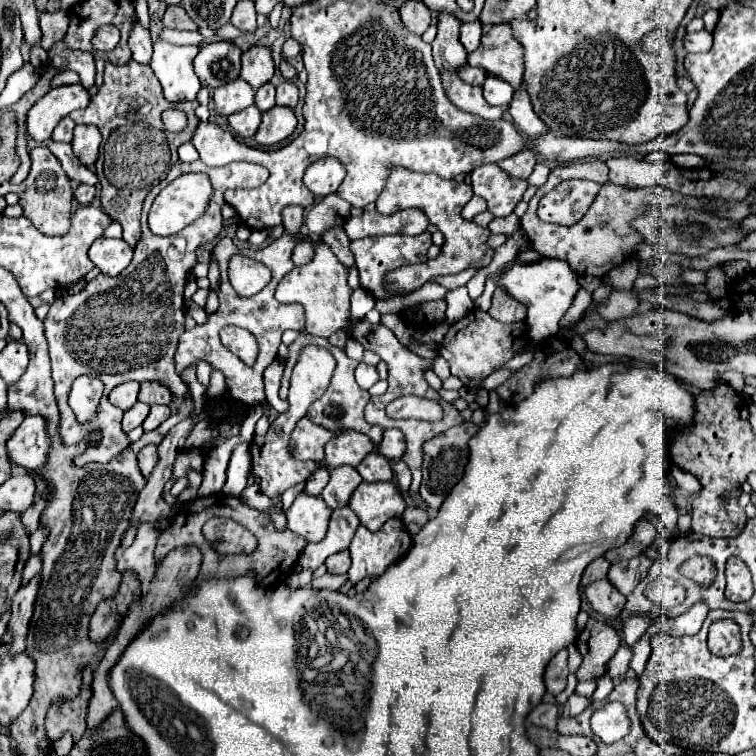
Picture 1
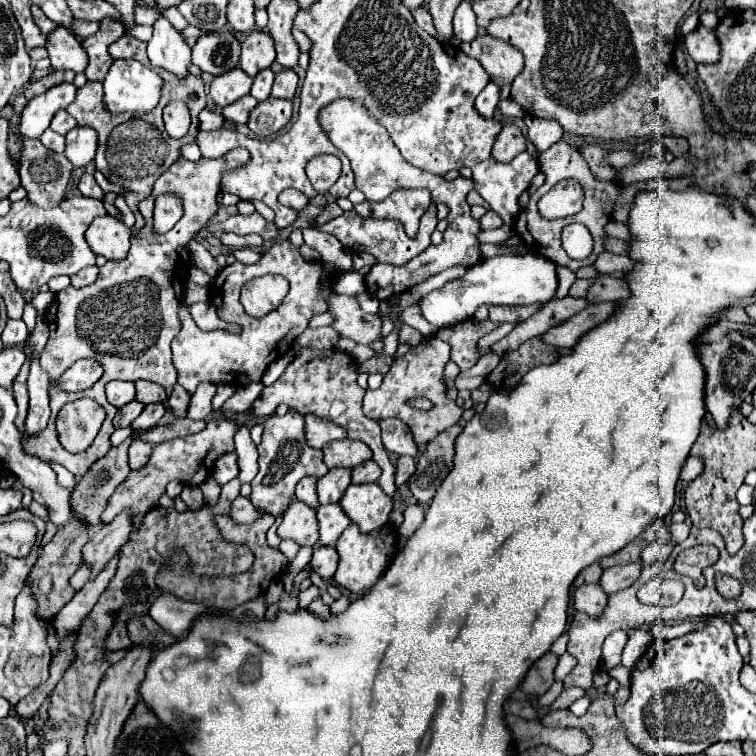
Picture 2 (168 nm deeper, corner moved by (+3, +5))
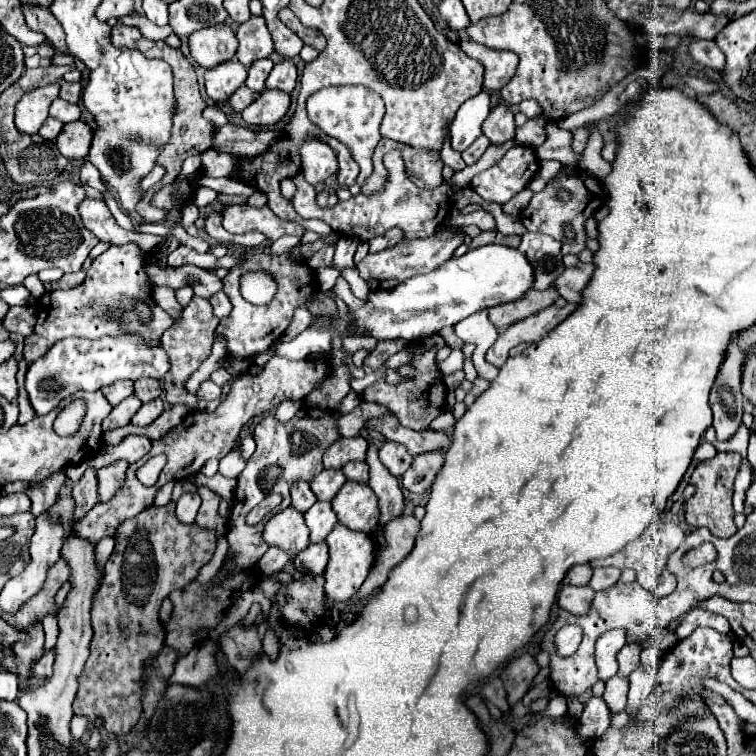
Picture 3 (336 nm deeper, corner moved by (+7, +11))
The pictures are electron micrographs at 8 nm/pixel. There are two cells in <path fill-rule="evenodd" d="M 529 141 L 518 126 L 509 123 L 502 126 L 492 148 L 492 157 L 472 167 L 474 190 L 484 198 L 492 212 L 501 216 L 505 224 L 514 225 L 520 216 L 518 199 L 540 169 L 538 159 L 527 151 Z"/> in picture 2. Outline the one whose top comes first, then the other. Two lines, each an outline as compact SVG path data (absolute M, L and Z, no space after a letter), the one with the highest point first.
M506 123L502 126L497 139L495 139L492 148L492 158L496 162L511 162L513 157L522 154L522 151L527 151L528 146L527 136L521 133L520 128L512 123Z
M522 151L522 154L507 163L496 162L490 157L472 167L474 190L484 198L492 212L501 216L505 224L514 225L521 211L518 205L519 196L529 188L530 182L539 171L538 159L532 158L528 151Z

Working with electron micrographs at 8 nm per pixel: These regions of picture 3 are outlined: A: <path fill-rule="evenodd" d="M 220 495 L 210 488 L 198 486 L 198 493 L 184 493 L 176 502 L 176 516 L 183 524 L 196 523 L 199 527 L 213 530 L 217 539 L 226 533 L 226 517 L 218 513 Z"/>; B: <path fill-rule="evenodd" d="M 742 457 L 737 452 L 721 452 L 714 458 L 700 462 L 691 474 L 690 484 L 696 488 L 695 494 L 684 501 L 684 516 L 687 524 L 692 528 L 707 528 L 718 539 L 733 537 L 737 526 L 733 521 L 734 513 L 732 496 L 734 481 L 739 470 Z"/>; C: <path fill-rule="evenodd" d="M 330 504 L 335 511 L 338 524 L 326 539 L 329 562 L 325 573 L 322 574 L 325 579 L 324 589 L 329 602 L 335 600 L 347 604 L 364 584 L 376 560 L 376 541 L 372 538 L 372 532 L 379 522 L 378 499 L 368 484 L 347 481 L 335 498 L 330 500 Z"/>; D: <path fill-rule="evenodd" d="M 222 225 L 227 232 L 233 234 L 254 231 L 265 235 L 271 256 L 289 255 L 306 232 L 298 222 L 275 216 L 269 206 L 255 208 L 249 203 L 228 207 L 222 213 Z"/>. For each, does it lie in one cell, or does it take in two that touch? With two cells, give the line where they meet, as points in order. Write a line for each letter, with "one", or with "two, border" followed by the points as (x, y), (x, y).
A: two, border (198, 493), (201, 502), (196, 513), (196, 522)
B: one
C: two, border (338, 524), (342, 523), (355, 531), (371, 533)
D: two, border (299, 239), (295, 235), (284, 234), (268, 242)

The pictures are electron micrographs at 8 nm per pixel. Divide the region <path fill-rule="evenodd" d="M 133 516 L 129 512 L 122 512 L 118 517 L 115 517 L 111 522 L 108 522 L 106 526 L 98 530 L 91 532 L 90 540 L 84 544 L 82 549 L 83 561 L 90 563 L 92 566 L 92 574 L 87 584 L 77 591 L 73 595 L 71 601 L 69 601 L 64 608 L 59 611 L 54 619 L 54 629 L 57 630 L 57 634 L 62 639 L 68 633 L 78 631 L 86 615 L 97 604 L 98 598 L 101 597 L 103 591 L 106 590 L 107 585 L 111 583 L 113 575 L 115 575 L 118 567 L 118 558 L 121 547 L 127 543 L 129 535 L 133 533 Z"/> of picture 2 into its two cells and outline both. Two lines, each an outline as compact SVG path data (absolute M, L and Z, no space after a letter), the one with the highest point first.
M122 512L106 526L91 532L90 540L82 549L83 561L92 566L90 579L96 577L97 573L112 561L116 553L120 553L121 547L133 533L133 519L131 513Z
M119 553L105 565L104 569L97 573L96 577L89 579L89 582L73 595L64 608L59 611L54 619L54 629L62 639L68 633L78 631L86 615L97 604L98 598L101 597L107 585L111 583L118 567Z

